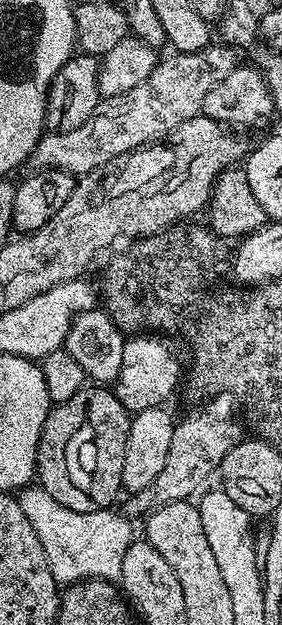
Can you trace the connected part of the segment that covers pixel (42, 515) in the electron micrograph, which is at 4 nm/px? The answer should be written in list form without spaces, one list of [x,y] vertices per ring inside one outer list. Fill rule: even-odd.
[[[28,485],[17,496],[18,504],[32,524],[40,545],[48,557],[49,569],[60,585],[79,583],[84,579],[119,580],[124,556],[134,541],[129,518],[114,509],[78,513],[60,505],[40,485]]]

